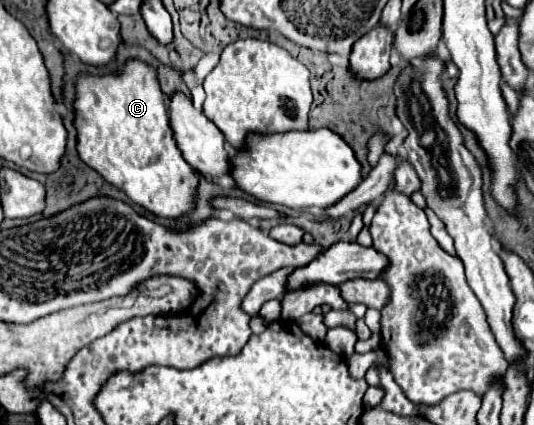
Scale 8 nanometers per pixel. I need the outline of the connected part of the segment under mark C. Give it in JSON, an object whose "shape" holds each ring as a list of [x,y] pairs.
{"shape":[[[130,61],[118,73],[118,77],[78,77],[76,129],[80,159],[96,169],[110,185],[116,185],[122,193],[126,193],[126,197],[136,205],[166,219],[180,219],[196,209],[200,175],[188,165],[176,145],[164,93],[160,91],[154,69],[150,69],[146,63]]]}

